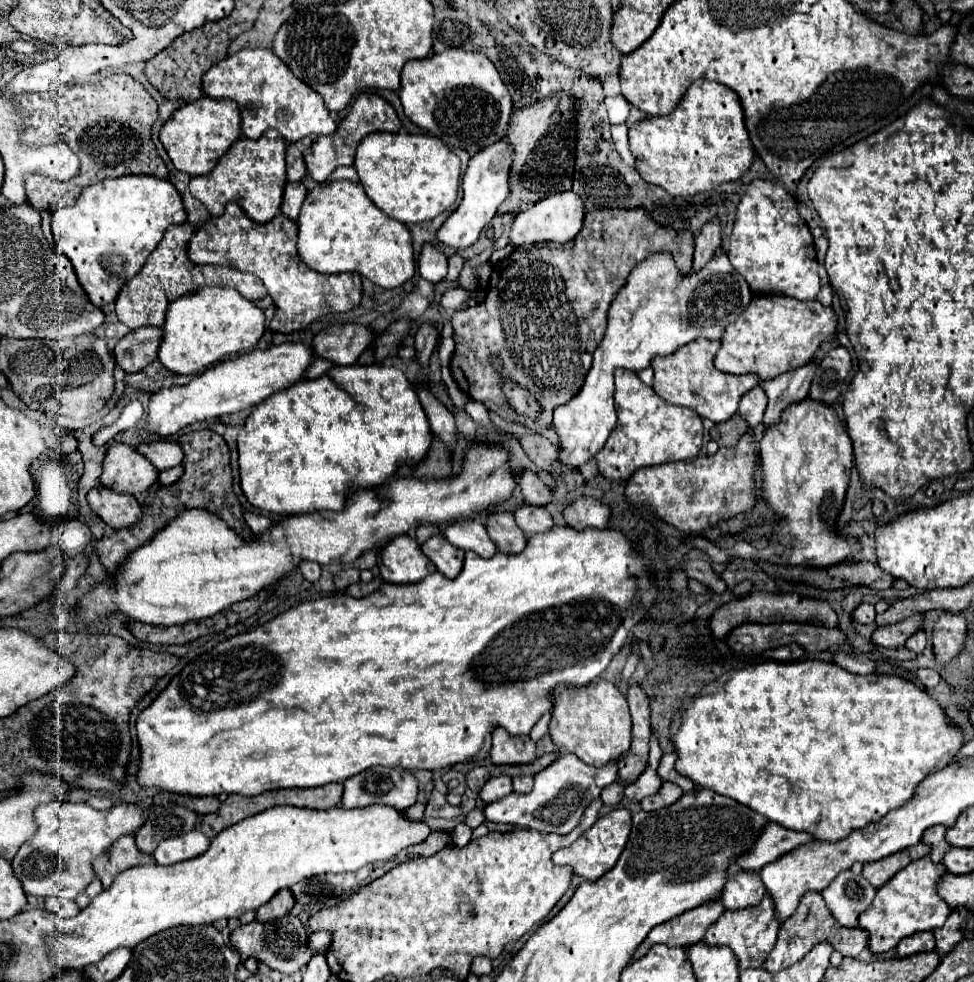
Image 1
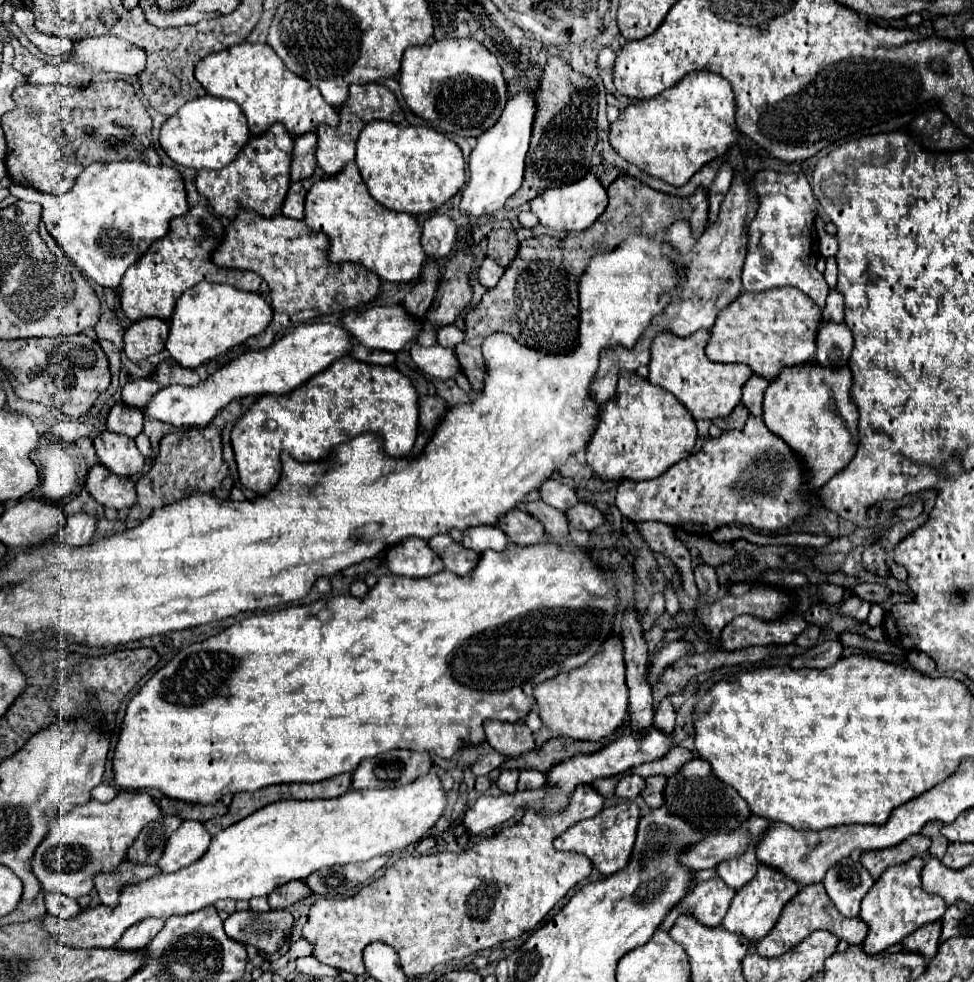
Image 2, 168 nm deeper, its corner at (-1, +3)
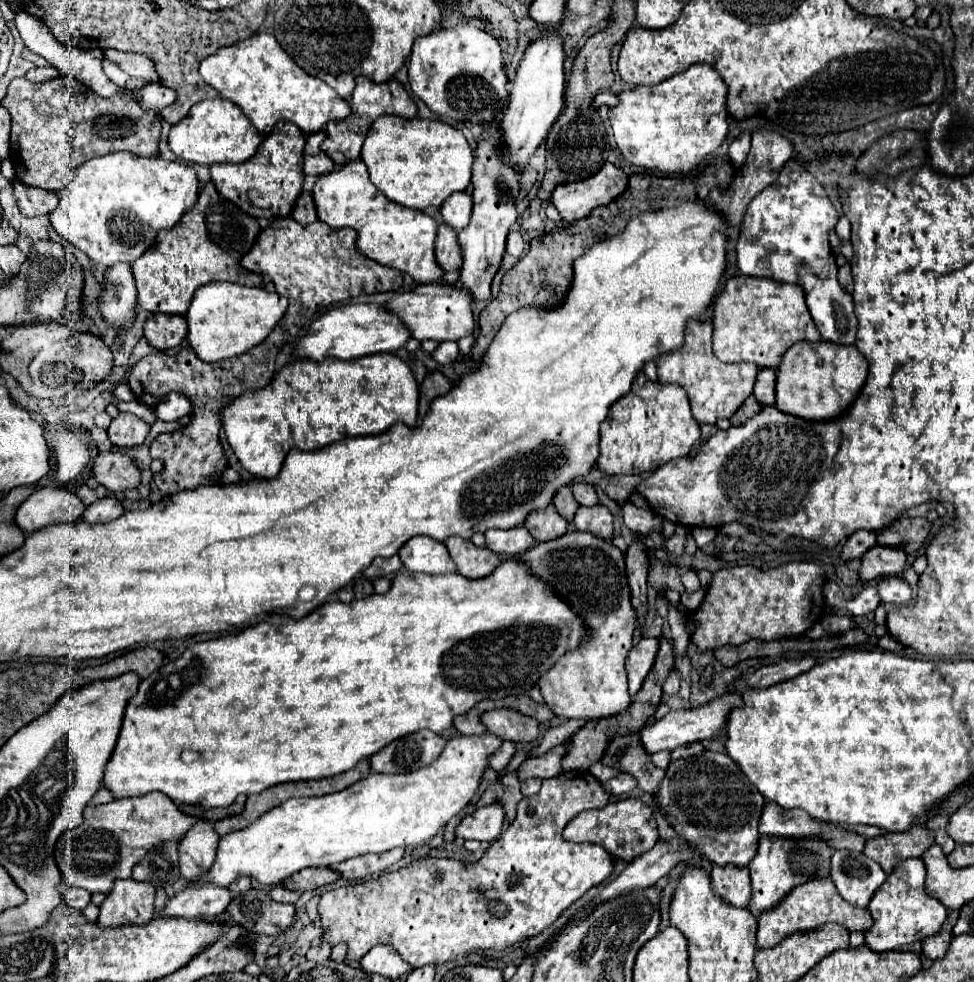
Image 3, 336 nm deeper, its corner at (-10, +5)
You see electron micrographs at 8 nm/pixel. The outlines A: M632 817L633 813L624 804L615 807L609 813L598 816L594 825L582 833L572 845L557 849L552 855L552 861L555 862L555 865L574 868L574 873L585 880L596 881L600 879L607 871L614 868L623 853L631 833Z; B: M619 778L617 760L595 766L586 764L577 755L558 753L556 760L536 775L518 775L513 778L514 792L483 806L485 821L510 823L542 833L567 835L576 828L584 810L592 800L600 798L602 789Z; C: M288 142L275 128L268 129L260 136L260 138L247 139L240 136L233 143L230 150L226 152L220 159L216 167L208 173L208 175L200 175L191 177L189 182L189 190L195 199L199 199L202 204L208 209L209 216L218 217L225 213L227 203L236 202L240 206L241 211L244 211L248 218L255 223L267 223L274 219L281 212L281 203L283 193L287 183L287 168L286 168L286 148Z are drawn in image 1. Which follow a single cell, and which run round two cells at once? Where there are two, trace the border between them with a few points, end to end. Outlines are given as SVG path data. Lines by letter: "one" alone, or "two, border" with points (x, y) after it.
A: one
B: two, border (533, 777), (532, 785), (528, 792), (514, 792)
C: one

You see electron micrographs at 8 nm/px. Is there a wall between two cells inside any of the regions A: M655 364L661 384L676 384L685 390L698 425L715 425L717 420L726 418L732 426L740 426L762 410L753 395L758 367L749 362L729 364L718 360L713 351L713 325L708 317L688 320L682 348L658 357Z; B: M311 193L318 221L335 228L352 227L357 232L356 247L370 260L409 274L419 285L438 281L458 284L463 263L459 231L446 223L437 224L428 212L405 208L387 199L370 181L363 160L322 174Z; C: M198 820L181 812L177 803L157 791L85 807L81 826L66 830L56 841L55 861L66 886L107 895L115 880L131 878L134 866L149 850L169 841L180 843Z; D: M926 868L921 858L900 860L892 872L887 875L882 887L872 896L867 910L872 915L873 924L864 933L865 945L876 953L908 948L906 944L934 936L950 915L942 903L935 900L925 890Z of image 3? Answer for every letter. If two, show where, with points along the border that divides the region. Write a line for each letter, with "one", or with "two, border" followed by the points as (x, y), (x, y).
A: two, border (752, 395), (739, 406), (728, 418)
B: two, border (439, 225), (435, 235), (434, 254), (437, 264), (443, 271), (441, 280)
C: one
D: one

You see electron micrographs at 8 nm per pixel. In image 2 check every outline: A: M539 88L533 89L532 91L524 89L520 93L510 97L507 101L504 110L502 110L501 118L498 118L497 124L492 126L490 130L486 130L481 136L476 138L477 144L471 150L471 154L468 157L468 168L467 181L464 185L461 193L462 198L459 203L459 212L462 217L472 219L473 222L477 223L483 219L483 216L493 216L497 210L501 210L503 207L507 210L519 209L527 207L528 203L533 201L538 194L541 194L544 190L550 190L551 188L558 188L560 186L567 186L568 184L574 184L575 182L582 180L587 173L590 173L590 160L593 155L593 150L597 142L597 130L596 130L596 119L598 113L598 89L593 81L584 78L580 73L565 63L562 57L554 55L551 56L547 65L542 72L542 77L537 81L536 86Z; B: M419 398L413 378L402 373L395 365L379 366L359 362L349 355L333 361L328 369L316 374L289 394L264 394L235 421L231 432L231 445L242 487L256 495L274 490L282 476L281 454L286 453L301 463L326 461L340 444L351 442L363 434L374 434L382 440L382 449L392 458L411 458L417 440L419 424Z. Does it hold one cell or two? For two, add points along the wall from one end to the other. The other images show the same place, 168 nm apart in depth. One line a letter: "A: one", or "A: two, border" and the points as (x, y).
A: two, border (532, 90), (535, 114), (524, 162), (522, 181), (520, 187), (504, 202), (504, 206)
B: one

